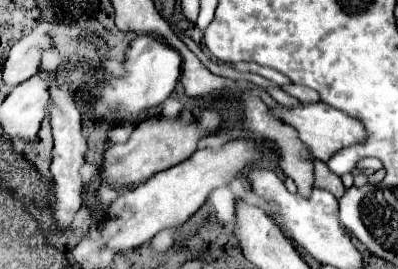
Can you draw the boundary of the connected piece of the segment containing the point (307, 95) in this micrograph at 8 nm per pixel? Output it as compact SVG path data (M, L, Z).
M285 85L283 91L287 91L289 95L293 95L295 99L303 101L303 103L317 103L319 101L319 95L313 91L313 89L307 89L307 87L299 87L299 85Z

